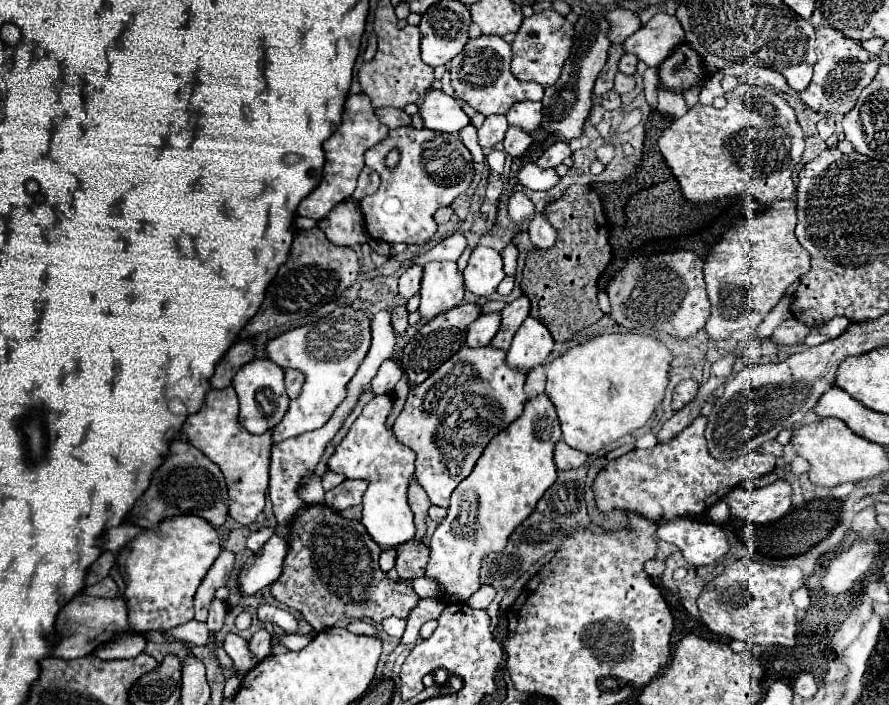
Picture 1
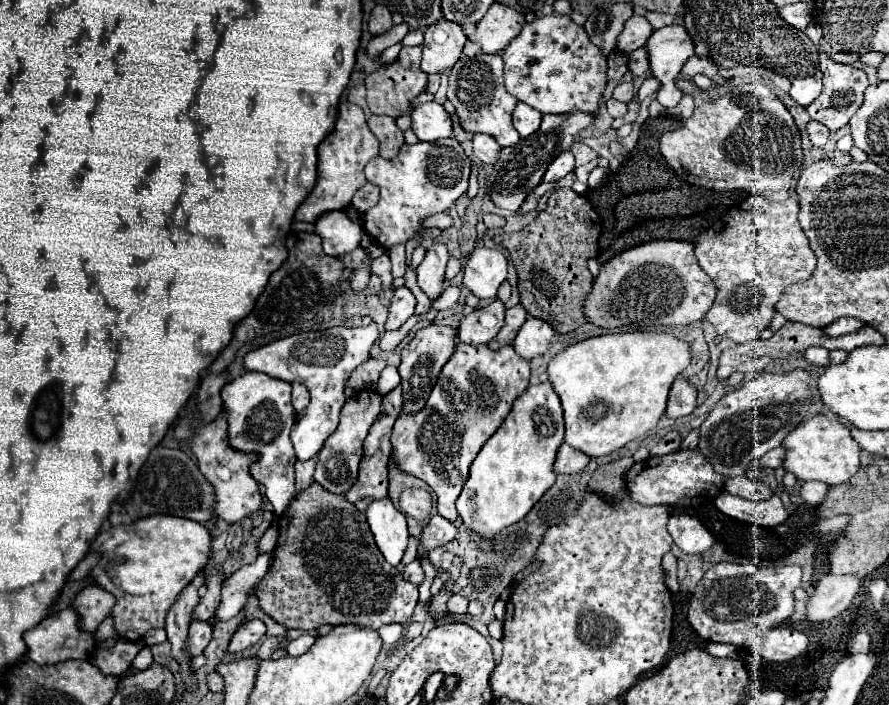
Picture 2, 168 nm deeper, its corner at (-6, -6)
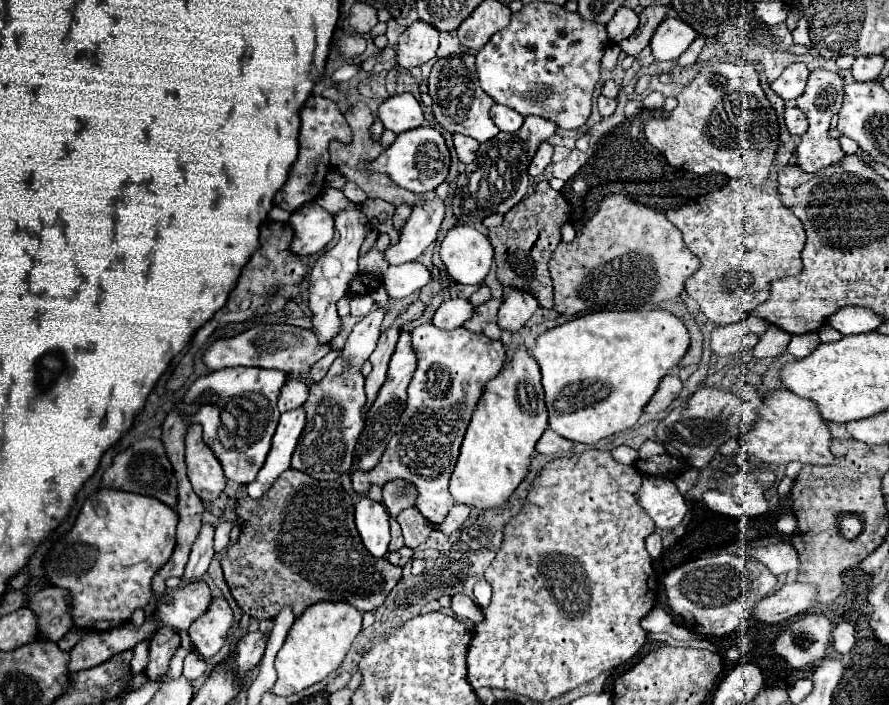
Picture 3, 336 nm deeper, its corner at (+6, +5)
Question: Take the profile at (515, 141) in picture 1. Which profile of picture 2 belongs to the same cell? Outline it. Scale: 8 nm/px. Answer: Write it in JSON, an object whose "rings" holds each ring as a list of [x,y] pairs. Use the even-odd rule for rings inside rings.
{"rings":[[[481,53],[473,59],[461,57],[451,69],[449,85],[447,85],[447,99],[455,105],[455,113],[461,121],[463,131],[491,135],[501,147],[511,147],[521,139],[517,137],[511,123],[511,113],[517,105],[517,99],[505,91],[501,55]]]}

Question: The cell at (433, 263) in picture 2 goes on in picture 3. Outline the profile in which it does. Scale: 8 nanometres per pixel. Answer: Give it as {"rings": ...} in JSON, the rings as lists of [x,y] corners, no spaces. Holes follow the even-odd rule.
{"rings":[[[433,200],[425,202],[423,206],[415,206],[399,234],[399,242],[385,250],[385,260],[389,264],[417,260],[425,252],[425,248],[435,242],[441,220],[443,220],[443,200]]]}

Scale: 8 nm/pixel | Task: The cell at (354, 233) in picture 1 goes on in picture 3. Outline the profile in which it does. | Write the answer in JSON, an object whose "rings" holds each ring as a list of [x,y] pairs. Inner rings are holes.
{"rings":[[[315,200],[305,204],[297,212],[291,214],[289,224],[295,228],[295,240],[291,242],[291,250],[299,252],[299,256],[311,256],[325,248],[335,234],[335,218]]]}

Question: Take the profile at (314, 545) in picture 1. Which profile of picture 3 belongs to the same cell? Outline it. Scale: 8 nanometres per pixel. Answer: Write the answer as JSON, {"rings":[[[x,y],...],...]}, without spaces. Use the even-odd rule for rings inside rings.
{"rings":[[[289,468],[261,500],[239,500],[237,516],[245,522],[245,530],[241,532],[239,542],[223,554],[221,568],[239,608],[259,620],[275,618],[285,606],[293,606],[295,616],[301,616],[309,606],[323,600],[347,602],[361,612],[377,610],[401,580],[399,566],[389,564],[385,558],[375,558],[365,550],[353,520],[353,498],[337,480],[317,482],[311,476]]]}

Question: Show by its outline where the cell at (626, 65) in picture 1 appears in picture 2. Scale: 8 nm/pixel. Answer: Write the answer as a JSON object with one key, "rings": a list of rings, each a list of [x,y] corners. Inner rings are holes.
{"rings":[[[637,49],[629,55],[629,71],[637,77],[637,75],[643,75],[649,71],[649,55],[647,55],[647,49]]]}

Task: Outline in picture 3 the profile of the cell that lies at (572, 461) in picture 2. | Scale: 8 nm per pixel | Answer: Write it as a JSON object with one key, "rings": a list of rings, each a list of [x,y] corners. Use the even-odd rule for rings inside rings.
{"rings":[[[545,430],[545,434],[541,436],[541,440],[537,442],[537,452],[539,454],[547,454],[547,456],[561,456],[561,454],[569,454],[573,448],[573,442],[551,432]]]}

